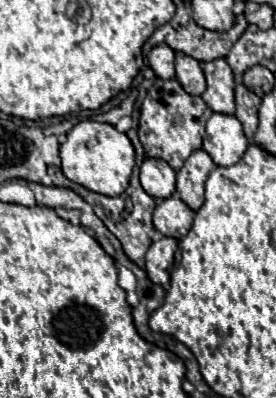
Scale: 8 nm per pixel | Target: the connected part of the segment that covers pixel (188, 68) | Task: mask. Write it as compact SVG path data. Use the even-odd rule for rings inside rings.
M176 54L176 78L188 94L198 96L206 88L206 80L200 68L200 62L186 54Z

